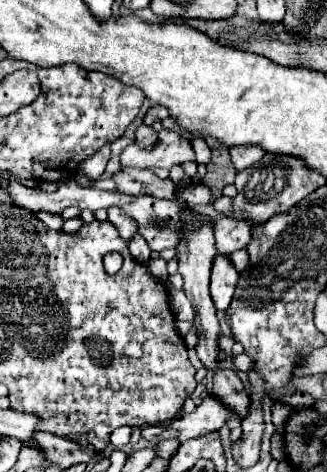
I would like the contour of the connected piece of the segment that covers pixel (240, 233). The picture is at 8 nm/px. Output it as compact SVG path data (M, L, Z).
M189 204L189 206L196 212L213 218L213 222L215 222L217 250L235 252L235 250L247 248L247 244L251 242L253 226L251 226L249 222L237 220L237 218L229 218L229 216L223 216L223 214L219 214L212 205Z

